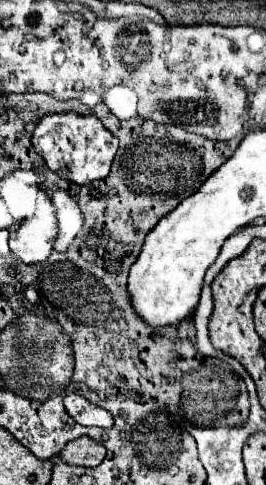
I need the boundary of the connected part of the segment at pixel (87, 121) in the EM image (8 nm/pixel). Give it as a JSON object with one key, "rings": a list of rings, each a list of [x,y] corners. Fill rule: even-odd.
{"rings":[[[48,114],[32,132],[32,146],[44,158],[46,166],[60,178],[74,184],[90,184],[110,174],[110,164],[118,150],[118,138],[108,132],[94,116]]]}

